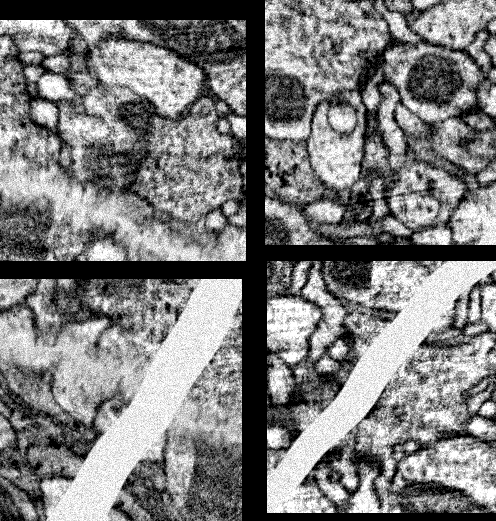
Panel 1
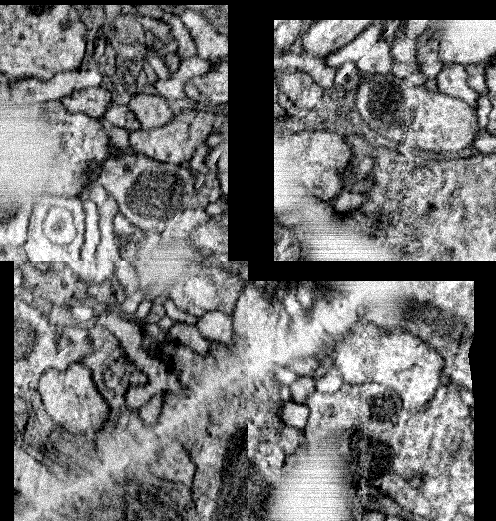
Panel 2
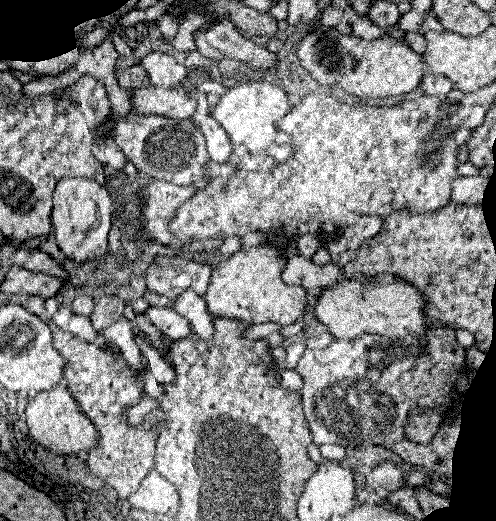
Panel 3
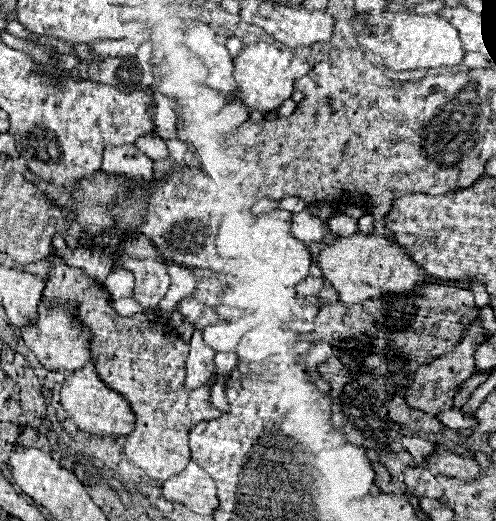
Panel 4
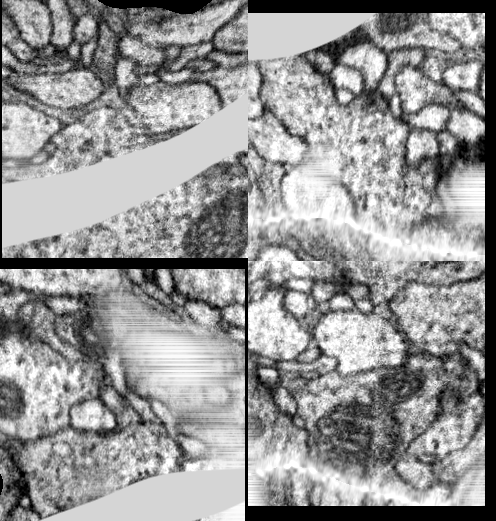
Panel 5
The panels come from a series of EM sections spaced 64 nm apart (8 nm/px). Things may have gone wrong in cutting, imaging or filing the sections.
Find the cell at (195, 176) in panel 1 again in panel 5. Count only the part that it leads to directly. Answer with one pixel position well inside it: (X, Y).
(359, 421)

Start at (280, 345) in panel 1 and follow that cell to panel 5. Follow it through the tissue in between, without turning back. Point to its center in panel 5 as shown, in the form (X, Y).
(18, 131)

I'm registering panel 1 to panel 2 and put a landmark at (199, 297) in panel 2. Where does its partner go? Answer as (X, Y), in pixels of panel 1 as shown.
(420, 212)

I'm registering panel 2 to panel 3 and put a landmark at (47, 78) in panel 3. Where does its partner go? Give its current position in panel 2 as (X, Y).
(33, 86)

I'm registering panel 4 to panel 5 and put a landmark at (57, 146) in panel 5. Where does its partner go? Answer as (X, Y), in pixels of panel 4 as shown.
(301, 95)

